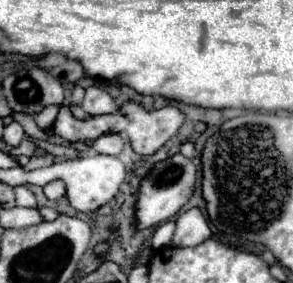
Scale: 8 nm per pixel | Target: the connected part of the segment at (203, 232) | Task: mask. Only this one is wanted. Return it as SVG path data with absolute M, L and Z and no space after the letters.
M194 207L194 209L188 209L182 215L178 215L172 245L176 245L176 247L196 247L204 239L208 239L210 235L212 235L212 231L210 231L208 219L204 217L204 213L198 207Z

